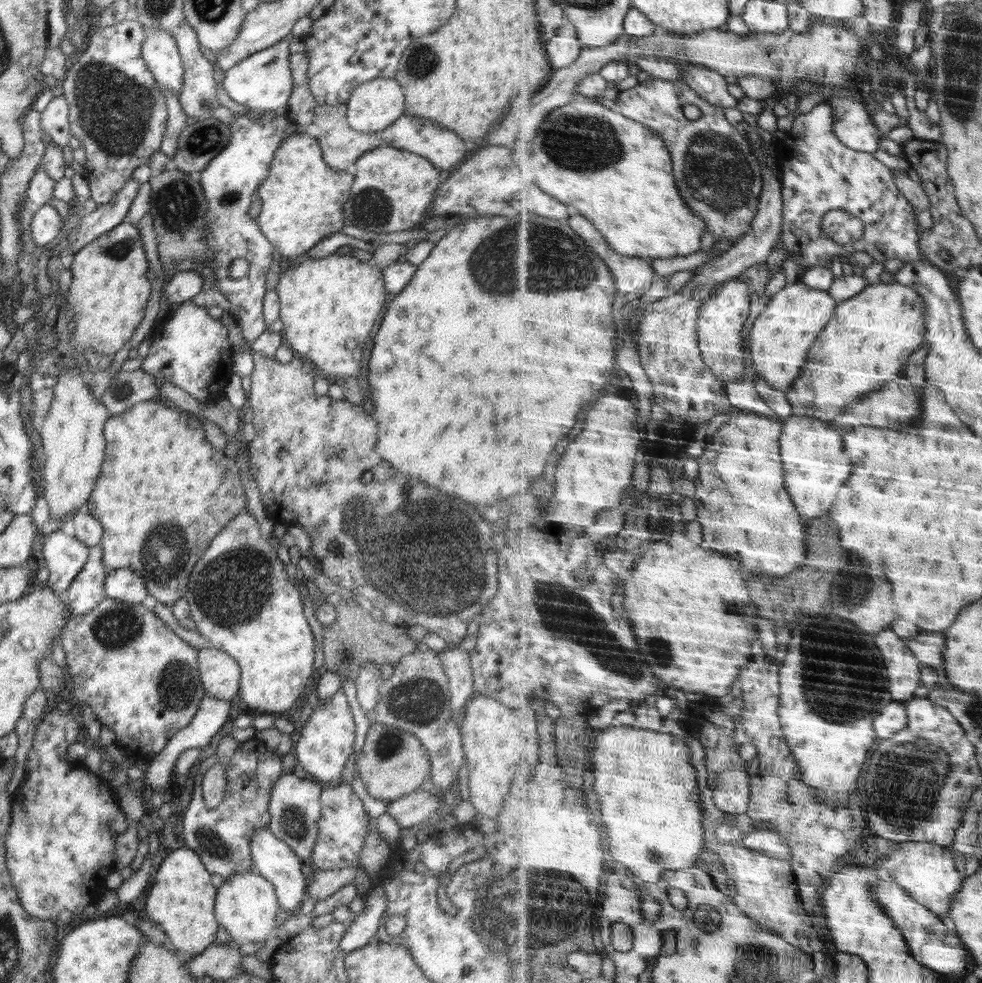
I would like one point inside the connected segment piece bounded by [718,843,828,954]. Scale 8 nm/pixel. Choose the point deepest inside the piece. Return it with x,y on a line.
767,887

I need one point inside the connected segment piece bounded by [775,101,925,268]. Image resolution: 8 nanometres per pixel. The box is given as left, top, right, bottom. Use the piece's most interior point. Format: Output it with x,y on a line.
820,173

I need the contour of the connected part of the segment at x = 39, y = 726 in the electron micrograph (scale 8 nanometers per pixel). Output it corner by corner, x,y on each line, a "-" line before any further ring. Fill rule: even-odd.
58,697
54,706
48,706
48,712
36,723
32,747
25,761
27,773
12,796
12,820
5,840
5,863
20,904
30,916
57,924
77,921
84,908
101,896
106,876
114,869
114,835
122,835
128,828
125,813
114,800
109,783
68,758
70,742
81,739
82,733
71,712
74,705
72,699
61,700

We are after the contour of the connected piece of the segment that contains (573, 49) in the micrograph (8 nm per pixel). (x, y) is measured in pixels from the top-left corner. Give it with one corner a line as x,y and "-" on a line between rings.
566,18
565,25
554,38
550,38
550,44
548,44
552,66
556,71
572,66
585,48
575,23
568,22

